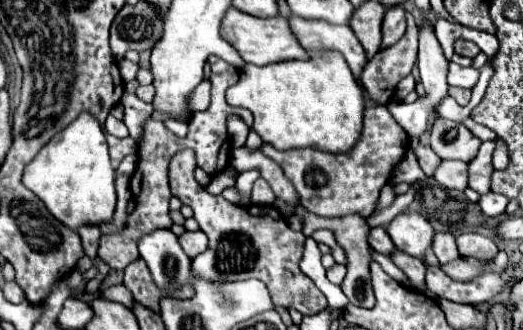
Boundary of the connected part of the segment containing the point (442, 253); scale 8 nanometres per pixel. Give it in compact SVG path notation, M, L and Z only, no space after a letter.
M437 232L435 240L433 240L433 252L441 264L447 264L447 262L453 262L455 258L459 258L459 252L455 246L455 236L445 234L445 232Z

